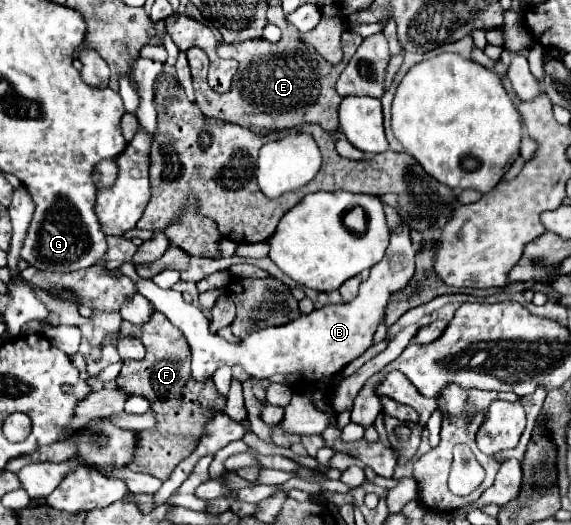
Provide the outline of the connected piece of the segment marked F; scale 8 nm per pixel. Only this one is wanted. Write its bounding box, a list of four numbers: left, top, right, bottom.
[109,311,227,479]

